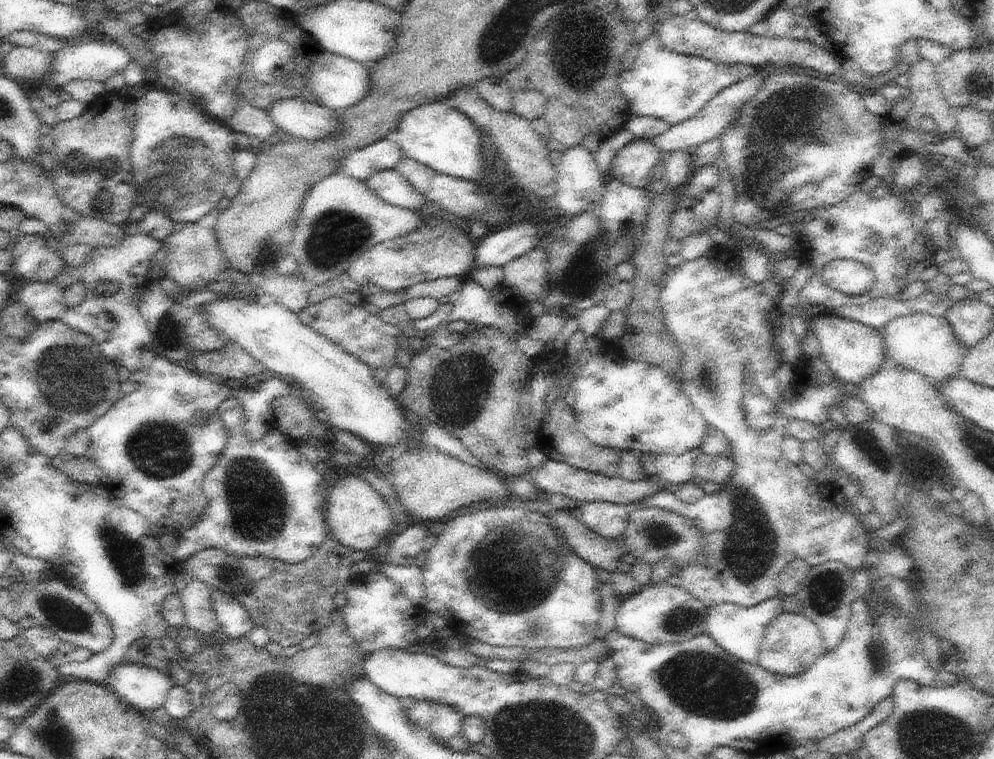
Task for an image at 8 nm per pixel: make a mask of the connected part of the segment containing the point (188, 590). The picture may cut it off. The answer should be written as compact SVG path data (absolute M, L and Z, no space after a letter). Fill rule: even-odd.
M193 580L177 594L181 598L185 624L189 628L193 628L195 632L203 636L215 636L221 630L215 610L213 610L211 588L207 584L203 584L201 580Z

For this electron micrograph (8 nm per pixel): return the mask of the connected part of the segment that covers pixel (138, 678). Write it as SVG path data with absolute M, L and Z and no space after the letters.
M127 660L115 664L113 672L107 676L107 684L121 702L127 702L127 706L141 714L151 714L155 708L163 708L169 690L175 686L169 672Z

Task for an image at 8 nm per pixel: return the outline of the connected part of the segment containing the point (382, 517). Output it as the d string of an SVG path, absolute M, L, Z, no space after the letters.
M337 476L335 486L327 492L327 530L329 536L335 538L339 544L347 546L349 550L361 550L369 552L371 548L379 546L381 542L387 542L387 534L393 532L395 520L387 506L387 502L381 498L381 494L363 478L357 476Z

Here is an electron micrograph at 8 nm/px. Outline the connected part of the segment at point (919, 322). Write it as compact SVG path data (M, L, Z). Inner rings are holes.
M925 314L899 316L885 324L885 328L881 330L881 336L885 344L885 360L889 364L917 372L925 376L927 382L933 386L943 384L949 378L963 378L961 362L969 350L959 342L959 338L955 338L955 332L951 330L945 318L935 318Z

